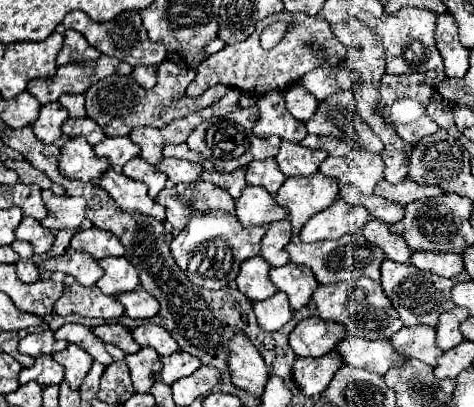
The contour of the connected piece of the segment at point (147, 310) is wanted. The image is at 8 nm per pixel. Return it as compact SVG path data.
M141 286L137 290L117 294L117 300L125 306L125 312L131 318L151 318L159 312L159 302Z

